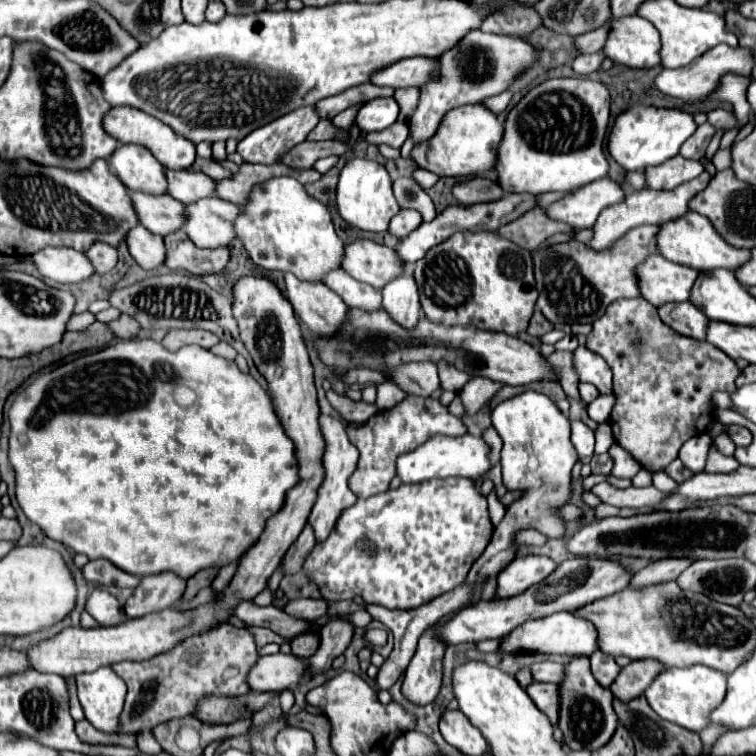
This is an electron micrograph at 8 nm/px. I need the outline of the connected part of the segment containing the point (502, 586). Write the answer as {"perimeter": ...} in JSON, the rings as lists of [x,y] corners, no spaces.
{"perimeter":[[[523,556],[515,558],[509,568],[505,568],[499,574],[499,586],[495,598],[509,598],[517,596],[519,592],[525,592],[529,586],[539,584],[545,580],[553,570],[557,568],[557,562],[547,556]]]}

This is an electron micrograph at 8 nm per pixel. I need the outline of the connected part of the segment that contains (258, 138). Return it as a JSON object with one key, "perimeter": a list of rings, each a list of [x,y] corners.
{"perimeter":[[[301,106],[293,112],[287,112],[285,116],[279,116],[277,120],[263,124],[261,128],[253,130],[251,134],[247,134],[239,144],[237,144],[237,152],[241,154],[241,158],[245,162],[259,162],[259,164],[275,164],[281,160],[281,156],[285,152],[289,152],[289,148],[301,144],[307,134],[317,126],[319,122],[319,114],[315,110],[315,106]]]}

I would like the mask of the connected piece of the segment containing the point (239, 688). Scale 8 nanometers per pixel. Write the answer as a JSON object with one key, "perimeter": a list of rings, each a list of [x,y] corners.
{"perimeter":[[[227,622],[217,624],[205,632],[187,636],[169,652],[157,654],[151,660],[119,662],[111,668],[127,684],[125,708],[119,716],[117,734],[137,734],[153,730],[171,718],[181,718],[193,712],[201,696],[239,696],[249,690],[245,674],[257,660],[255,636],[247,628],[235,628]]]}

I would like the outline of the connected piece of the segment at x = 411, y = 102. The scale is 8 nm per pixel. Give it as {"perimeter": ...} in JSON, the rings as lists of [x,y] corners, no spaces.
{"perimeter":[[[397,88],[395,90],[395,96],[393,96],[397,102],[399,102],[399,120],[401,122],[409,122],[415,106],[417,106],[417,100],[419,100],[419,88]]]}

